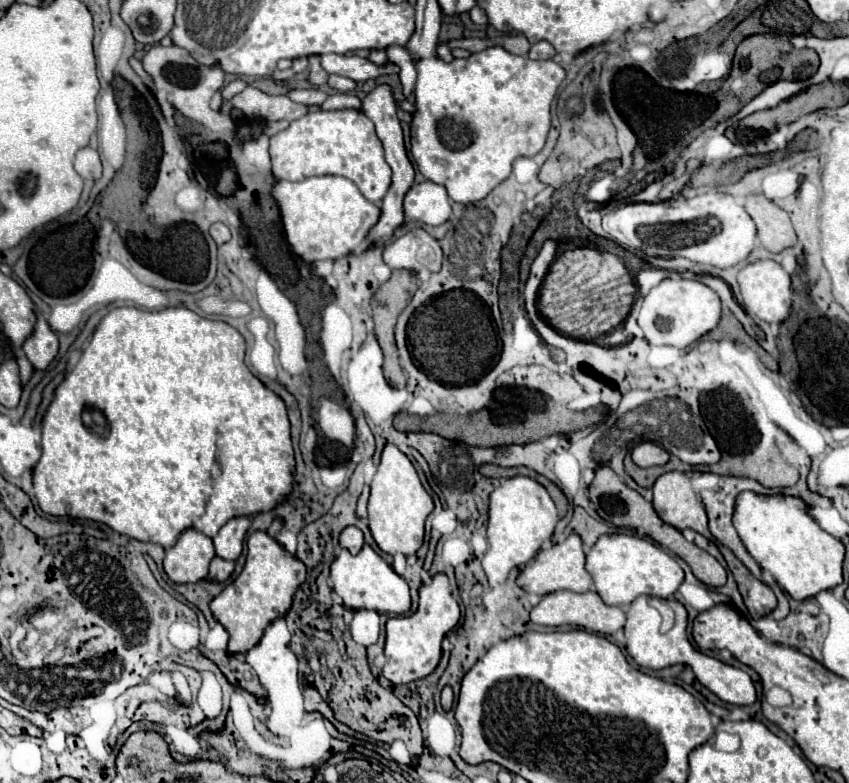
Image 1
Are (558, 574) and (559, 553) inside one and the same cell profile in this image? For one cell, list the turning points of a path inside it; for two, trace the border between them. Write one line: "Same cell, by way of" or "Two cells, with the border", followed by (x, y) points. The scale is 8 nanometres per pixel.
Same cell, by way of (555, 563)

